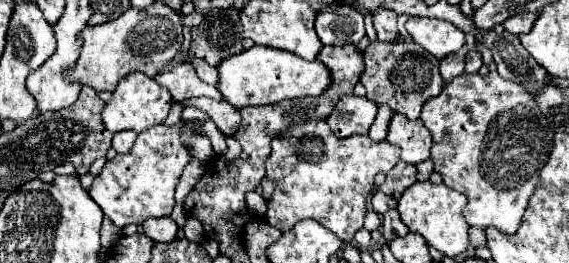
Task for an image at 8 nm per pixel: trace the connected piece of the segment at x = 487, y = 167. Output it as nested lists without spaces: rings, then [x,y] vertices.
[[[489,72],[485,76],[461,74],[453,82],[445,84],[439,96],[425,102],[421,120],[433,134],[431,160],[435,162],[435,172],[443,176],[445,186],[469,198],[467,206],[463,208],[463,218],[467,224],[483,230],[493,226],[503,234],[517,232],[529,206],[529,198],[537,188],[539,172],[543,164],[547,164],[553,146],[553,132],[547,128],[547,124],[531,124],[539,122],[541,116],[537,116],[537,104],[527,94],[527,90],[517,82],[503,80],[497,72]]]

